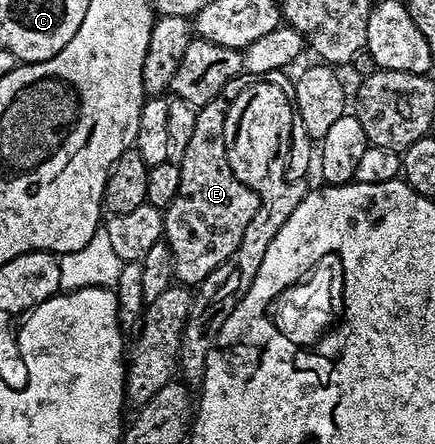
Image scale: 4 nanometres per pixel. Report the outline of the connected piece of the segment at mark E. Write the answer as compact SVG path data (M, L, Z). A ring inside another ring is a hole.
M248 74L235 76L210 102L198 109L194 122L194 135L186 146L179 164L182 182L174 202L170 202L164 213L164 234L169 250L172 251L172 274L181 285L199 286L242 242L246 225L258 210L260 197L248 189L231 173L223 140L223 124L226 122L229 101L236 99L239 92L253 84Z

